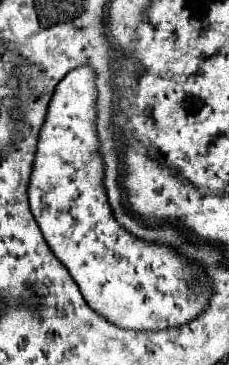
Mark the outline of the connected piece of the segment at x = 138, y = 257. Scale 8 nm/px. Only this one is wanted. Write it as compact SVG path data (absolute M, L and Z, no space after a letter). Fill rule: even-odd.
M76 68L72 70L68 76L64 76L60 80L60 84L54 90L54 96L48 104L48 112L46 112L46 120L40 128L40 136L38 136L38 146L36 146L36 156L34 156L34 164L32 164L32 176L30 176L30 186L28 186L28 196L30 196L30 208L32 214L48 242L48 246L52 248L52 252L56 254L56 258L68 268L70 276L74 278L74 282L80 286L82 296L86 298L88 306L92 310L96 310L100 316L104 316L106 320L110 320L112 324L120 326L120 328L128 328L128 330L164 330L164 328L172 328L172 326L180 326L190 322L192 318L196 318L204 308L206 308L206 298L208 298L208 288L204 286L204 278L196 276L196 264L190 264L186 258L178 256L174 250L158 246L158 244L146 244L138 238L134 238L132 234L124 232L120 228L120 224L116 222L108 198L106 198L106 190L102 186L102 160L98 156L98 138L96 138L96 108L94 108L94 100L96 100L96 88L94 88L94 70L92 68Z

